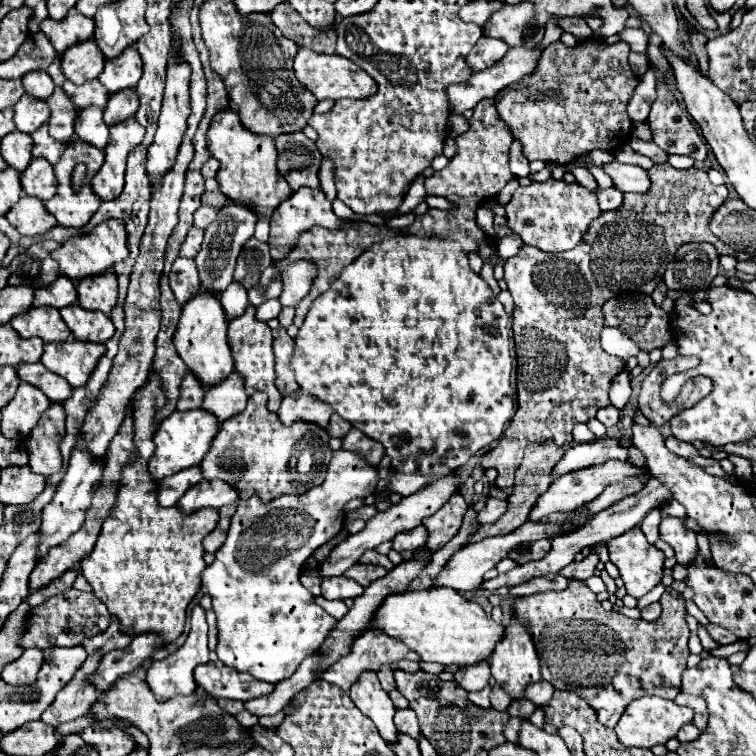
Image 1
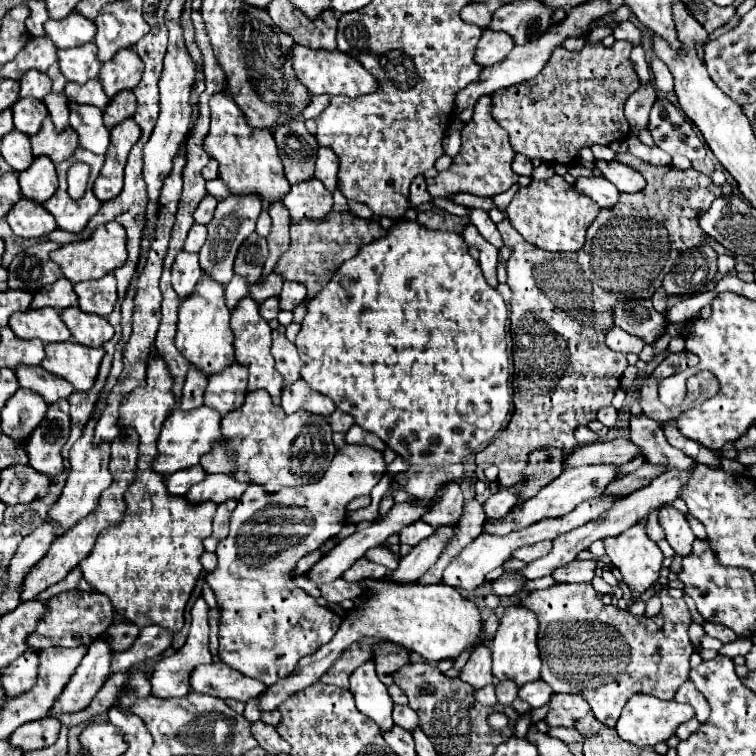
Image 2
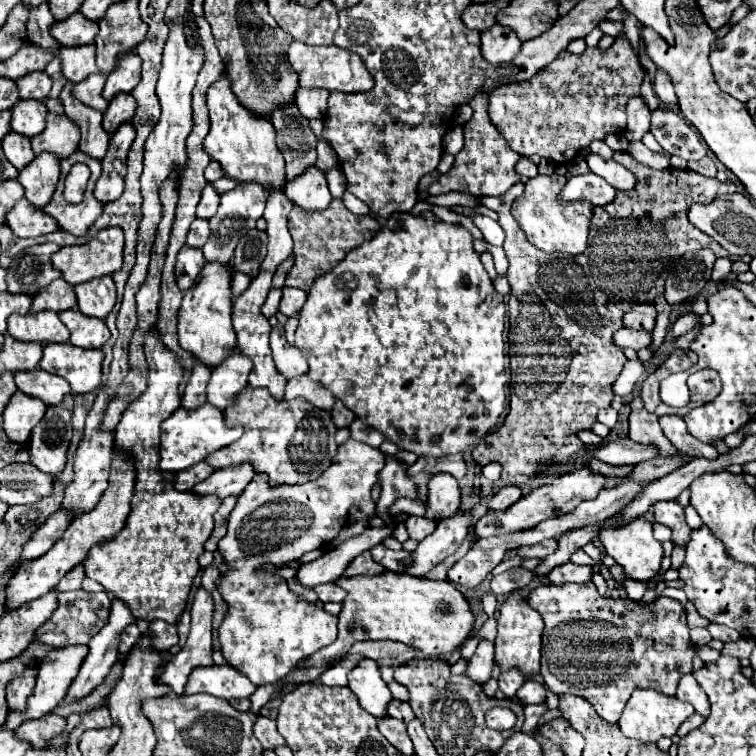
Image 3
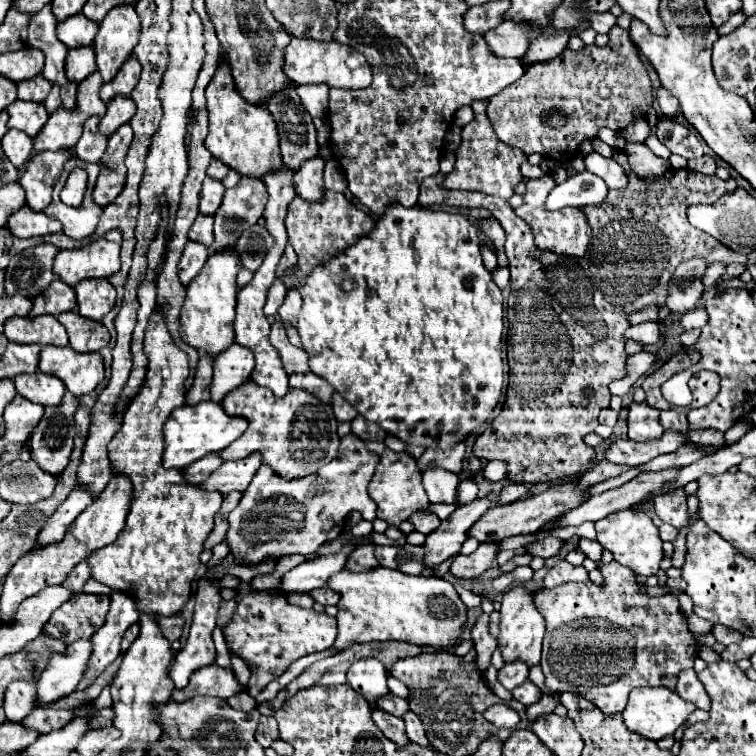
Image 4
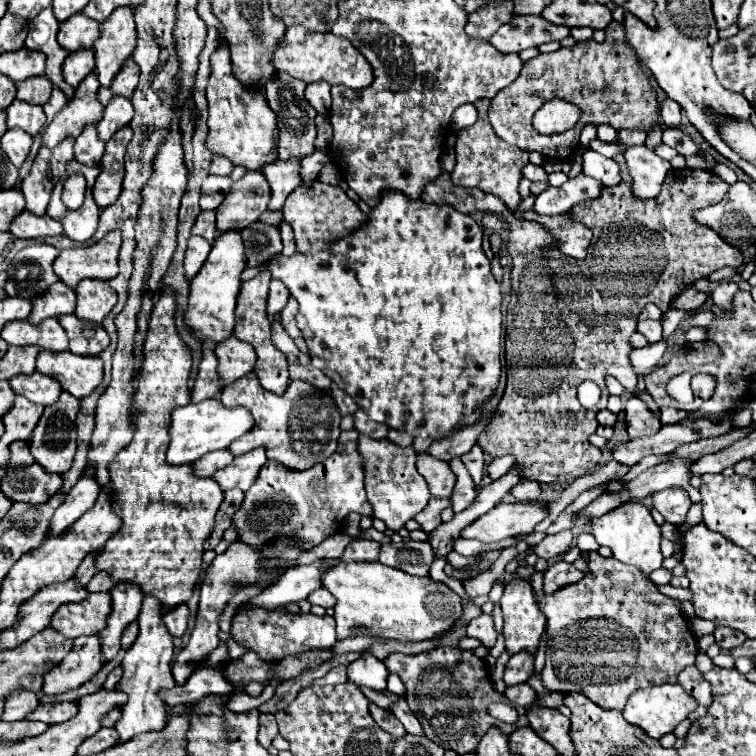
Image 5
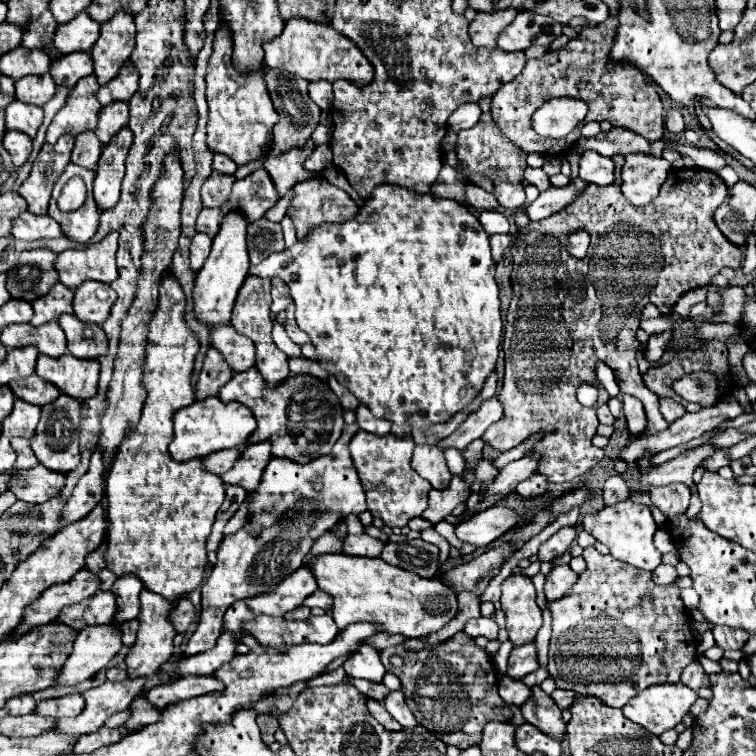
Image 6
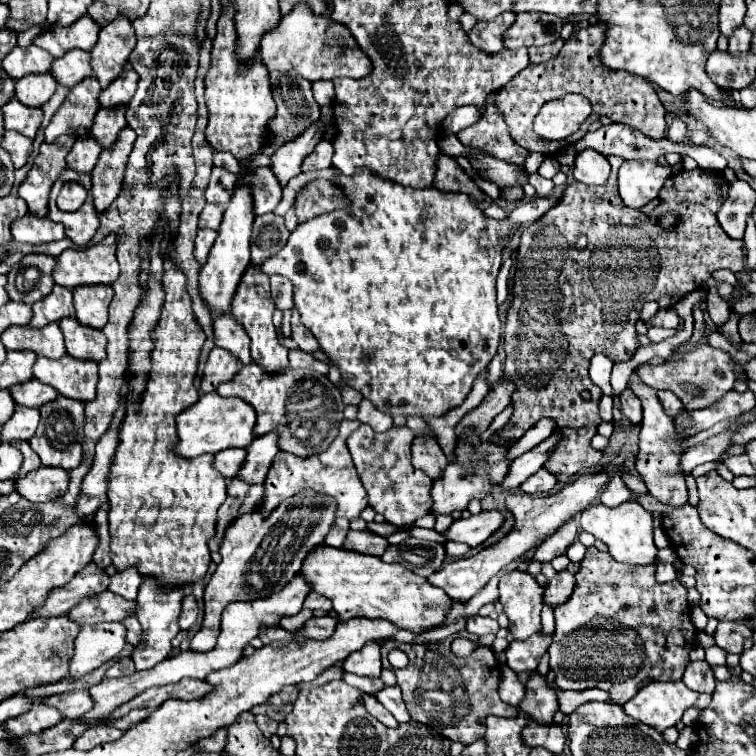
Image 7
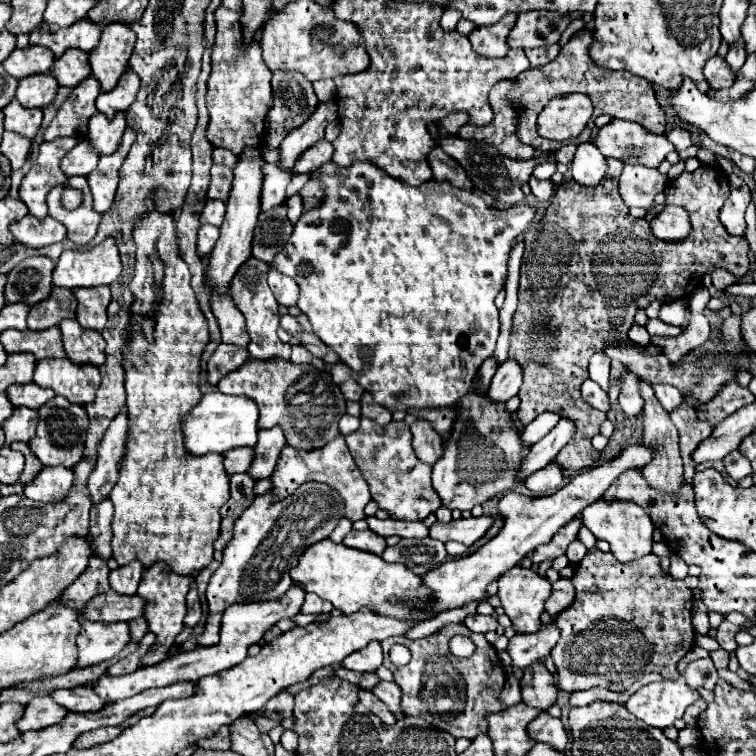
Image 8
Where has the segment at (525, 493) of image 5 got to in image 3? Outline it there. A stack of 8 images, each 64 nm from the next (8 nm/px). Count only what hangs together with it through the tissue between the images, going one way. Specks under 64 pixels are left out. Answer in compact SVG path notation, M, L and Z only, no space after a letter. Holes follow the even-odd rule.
M504 486L504 488L500 488L496 494L494 494L494 498L488 502L488 510L492 510L492 512L500 512L500 510L506 510L506 508L510 508L516 500L520 500L522 498L522 492L520 492L520 488L516 488L516 486Z

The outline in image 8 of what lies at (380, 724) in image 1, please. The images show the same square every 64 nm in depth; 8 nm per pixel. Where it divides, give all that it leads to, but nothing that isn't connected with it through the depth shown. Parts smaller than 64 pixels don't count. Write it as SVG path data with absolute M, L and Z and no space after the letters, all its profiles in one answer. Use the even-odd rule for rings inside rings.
M370 642L366 648L352 652L348 658L344 658L342 666L354 672L376 672L382 664L382 648L380 642Z

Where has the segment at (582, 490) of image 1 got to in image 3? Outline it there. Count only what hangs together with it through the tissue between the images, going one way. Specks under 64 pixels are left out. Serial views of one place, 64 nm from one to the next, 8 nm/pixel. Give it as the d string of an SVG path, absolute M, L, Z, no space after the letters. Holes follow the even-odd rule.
M578 468L566 474L556 476L550 484L544 484L536 490L532 490L530 494L522 496L516 504L512 504L508 510L504 512L488 512L486 516L480 518L480 522L476 524L476 536L500 536L500 534L510 534L510 532L522 532L522 530L530 530L534 528L538 522L546 520L546 518L556 518L562 514L572 512L580 502L596 498L600 494L600 490L604 488L604 476L592 472L590 468Z

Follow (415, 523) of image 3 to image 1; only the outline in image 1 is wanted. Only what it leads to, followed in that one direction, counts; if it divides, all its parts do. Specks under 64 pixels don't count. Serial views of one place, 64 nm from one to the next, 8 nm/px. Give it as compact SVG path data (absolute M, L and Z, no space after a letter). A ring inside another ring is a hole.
M416 526L414 530L400 532L400 534L392 540L392 548L394 548L396 552L404 552L404 550L414 552L416 548L422 548L422 546L426 544L426 538L428 538L428 532L424 530L424 526Z

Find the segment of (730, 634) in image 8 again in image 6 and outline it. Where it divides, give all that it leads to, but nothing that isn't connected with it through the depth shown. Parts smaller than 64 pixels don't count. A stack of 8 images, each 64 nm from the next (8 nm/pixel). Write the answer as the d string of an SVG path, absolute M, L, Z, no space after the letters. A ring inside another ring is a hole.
M720 626L720 628L712 628L714 632L714 638L716 638L716 644L722 648L722 650L740 650L746 640L750 638L750 634L742 632L740 628L728 628L728 626Z

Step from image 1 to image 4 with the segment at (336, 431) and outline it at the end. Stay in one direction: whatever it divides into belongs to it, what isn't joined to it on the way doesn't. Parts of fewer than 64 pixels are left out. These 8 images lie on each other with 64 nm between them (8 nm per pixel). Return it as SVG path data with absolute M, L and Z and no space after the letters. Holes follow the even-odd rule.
M334 394L332 398L332 410L334 410L334 416L338 422L352 422L354 416L358 414L356 408L352 408L340 394Z

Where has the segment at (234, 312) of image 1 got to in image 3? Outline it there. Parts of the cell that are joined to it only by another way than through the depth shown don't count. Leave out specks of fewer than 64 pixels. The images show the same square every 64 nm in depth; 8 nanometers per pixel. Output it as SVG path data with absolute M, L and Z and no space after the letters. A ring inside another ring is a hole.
M242 272L234 274L234 276L232 276L232 296L234 296L234 298L240 296L240 294L248 288L248 284L250 284L250 276L246 276L246 274L242 274Z

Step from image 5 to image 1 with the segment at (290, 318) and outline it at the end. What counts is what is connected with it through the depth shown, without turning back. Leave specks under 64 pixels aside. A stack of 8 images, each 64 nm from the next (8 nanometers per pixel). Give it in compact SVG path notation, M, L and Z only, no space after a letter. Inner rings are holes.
M300 260L300 264L290 264L282 272L284 290L280 294L282 306L296 306L310 290L312 276L316 276L316 264L308 264L308 260Z

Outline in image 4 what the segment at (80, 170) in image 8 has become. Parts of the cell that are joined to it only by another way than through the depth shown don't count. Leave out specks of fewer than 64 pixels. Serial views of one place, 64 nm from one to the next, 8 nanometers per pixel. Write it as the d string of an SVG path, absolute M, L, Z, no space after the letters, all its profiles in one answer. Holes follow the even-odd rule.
M90 116L86 122L84 122L84 132L82 132L82 138L78 140L74 152L80 160L84 162L100 162L102 154L106 152L106 144L108 144L108 138L98 130L98 122L100 118L98 116Z

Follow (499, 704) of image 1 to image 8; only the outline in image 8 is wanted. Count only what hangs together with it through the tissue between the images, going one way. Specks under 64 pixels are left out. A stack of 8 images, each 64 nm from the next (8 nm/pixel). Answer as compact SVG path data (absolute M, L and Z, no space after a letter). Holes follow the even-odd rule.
M554 624L542 626L534 634L512 636L510 644L508 644L508 654L512 658L512 666L524 670L524 668L528 668L528 664L534 664L536 660L544 658L546 654L550 654L558 636L560 636L560 632Z

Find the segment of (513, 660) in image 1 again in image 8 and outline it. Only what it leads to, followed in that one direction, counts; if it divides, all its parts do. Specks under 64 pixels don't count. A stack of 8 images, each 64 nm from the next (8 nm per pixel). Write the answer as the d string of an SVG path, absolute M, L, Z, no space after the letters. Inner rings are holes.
M510 568L498 580L498 598L504 612L512 620L516 634L532 634L540 630L540 614L550 596L548 578L538 576L530 568Z

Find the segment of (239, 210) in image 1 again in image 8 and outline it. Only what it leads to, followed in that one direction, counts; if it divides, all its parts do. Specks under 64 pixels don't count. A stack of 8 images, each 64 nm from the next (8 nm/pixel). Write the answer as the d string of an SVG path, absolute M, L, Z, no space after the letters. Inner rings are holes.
M264 164L262 172L264 172L264 184L260 190L260 208L262 212L266 212L284 202L284 192L292 174L280 170L278 164Z

